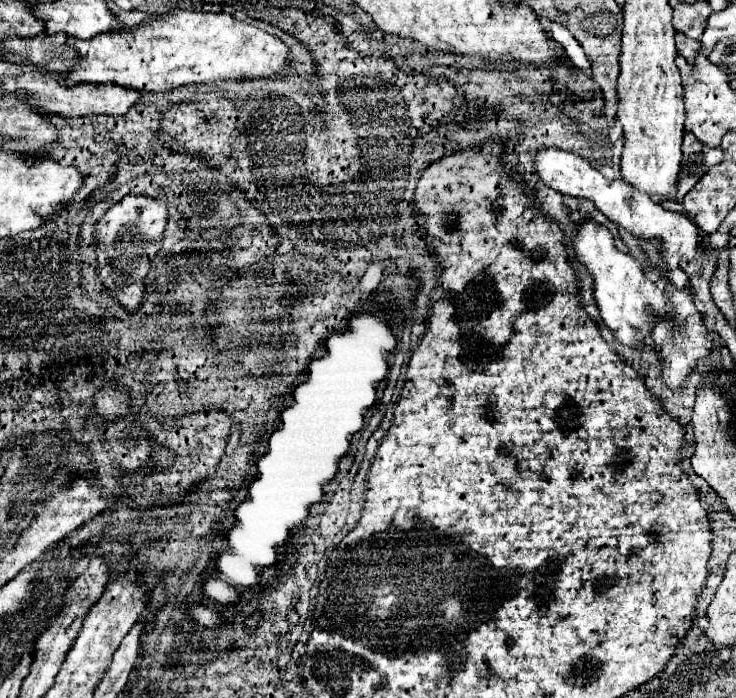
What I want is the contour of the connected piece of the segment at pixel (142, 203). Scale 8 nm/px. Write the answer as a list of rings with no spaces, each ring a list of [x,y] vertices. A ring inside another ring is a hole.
[[[128,194],[116,202],[96,226],[98,238],[98,266],[102,284],[110,290],[118,304],[128,312],[134,312],[144,302],[144,278],[146,262],[160,250],[160,240],[166,228],[166,206],[150,196]]]

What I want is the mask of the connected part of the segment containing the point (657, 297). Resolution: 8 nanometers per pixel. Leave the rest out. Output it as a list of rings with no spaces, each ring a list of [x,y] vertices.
[[[590,218],[582,220],[572,234],[572,246],[576,252],[576,262],[582,264],[592,276],[594,302],[604,324],[614,332],[618,342],[632,348],[642,346],[656,316],[666,316],[668,312],[664,292],[654,284],[654,280],[650,280],[650,276],[644,274],[638,260],[634,260],[630,254],[620,252],[614,246],[614,238],[606,226]]]

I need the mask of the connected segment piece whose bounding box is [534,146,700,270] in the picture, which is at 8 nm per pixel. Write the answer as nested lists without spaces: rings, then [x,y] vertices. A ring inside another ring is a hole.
[[[538,148],[534,154],[534,170],[538,178],[554,188],[560,194],[570,194],[570,196],[582,196],[592,200],[598,210],[610,218],[614,224],[620,224],[626,228],[632,236],[642,236],[642,238],[660,238],[664,242],[662,254],[666,254],[666,264],[668,270],[678,268],[684,260],[690,262],[698,254],[698,244],[700,244],[700,230],[694,222],[690,222],[684,214],[680,212],[670,212],[664,210],[660,204],[656,204],[650,196],[642,192],[634,192],[634,188],[628,188],[630,184],[622,180],[608,180],[598,168],[588,164],[582,156],[560,150],[560,148]]]

